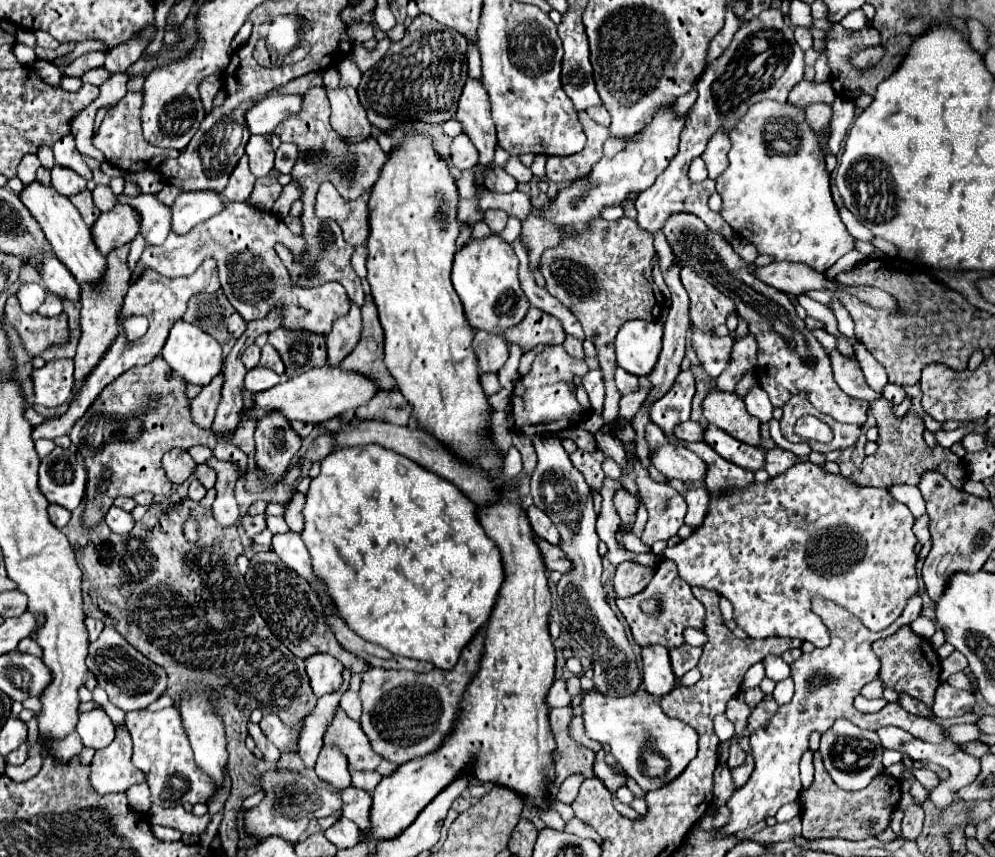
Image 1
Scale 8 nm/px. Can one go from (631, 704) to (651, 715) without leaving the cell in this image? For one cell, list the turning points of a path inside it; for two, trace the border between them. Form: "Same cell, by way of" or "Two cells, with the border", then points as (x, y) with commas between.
Same cell, by way of (641, 711)

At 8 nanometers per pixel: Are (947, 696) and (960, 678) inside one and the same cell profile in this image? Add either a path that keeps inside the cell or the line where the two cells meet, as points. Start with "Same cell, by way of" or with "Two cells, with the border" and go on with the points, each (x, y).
Two cells, with the border (947, 681), (952, 687), (955, 687), (956, 689), (961, 689), (962, 691), (968, 691), (968, 693), (973, 693)

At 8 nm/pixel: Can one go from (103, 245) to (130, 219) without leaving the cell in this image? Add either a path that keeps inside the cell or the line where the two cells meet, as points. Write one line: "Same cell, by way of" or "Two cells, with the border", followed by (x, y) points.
Same cell, by way of (114, 229)

